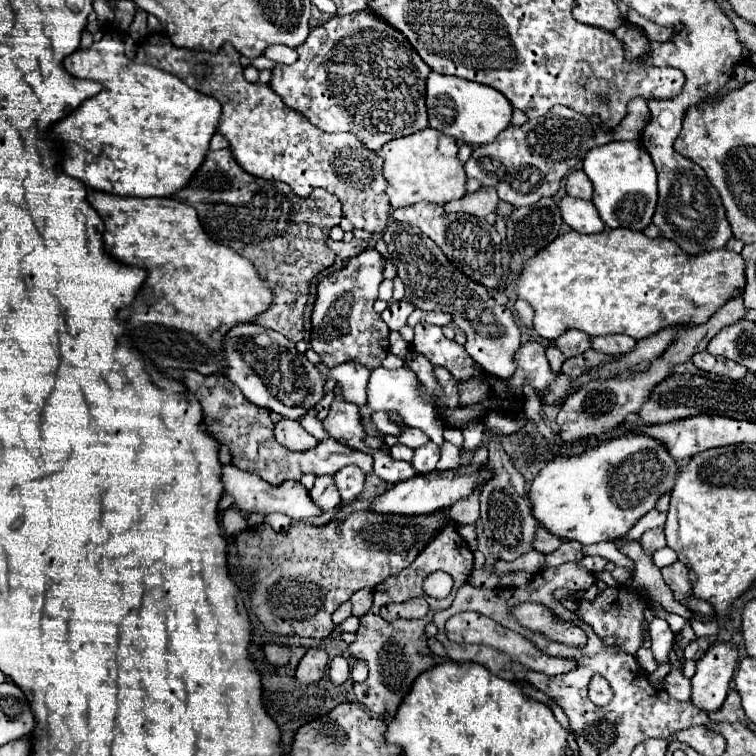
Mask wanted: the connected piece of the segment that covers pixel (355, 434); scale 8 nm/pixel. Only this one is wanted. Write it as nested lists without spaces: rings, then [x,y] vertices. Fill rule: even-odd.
[[[340,396],[334,398],[334,402],[328,410],[328,416],[322,420],[322,424],[324,424],[324,430],[330,434],[330,438],[334,438],[336,442],[350,446],[354,450],[368,452],[368,454],[374,452],[372,448],[366,448],[362,442],[362,438],[366,434],[364,434],[364,428],[360,426],[358,408],[350,402],[346,402],[344,398],[340,398]]]

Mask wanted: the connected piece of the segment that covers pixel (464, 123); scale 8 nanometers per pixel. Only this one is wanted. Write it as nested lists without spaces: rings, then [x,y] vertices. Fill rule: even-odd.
[[[432,72],[426,80],[426,106],[432,128],[470,146],[492,144],[498,134],[510,126],[512,120],[512,104],[502,98],[498,90],[460,78],[446,78],[438,72]]]

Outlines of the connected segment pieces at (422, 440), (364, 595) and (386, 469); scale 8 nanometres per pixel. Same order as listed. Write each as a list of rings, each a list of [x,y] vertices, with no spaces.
[[[412,428],[412,430],[406,430],[406,432],[402,432],[400,436],[386,434],[382,440],[384,440],[384,444],[386,444],[386,446],[404,444],[404,446],[408,446],[408,448],[420,448],[420,446],[424,446],[424,444],[428,442],[428,436],[426,436],[422,430],[416,430],[416,428]]]
[[[366,588],[366,590],[358,590],[352,598],[350,598],[350,602],[354,604],[354,610],[352,610],[352,614],[354,616],[364,616],[368,610],[370,610],[370,606],[372,606],[372,590],[370,588]]]
[[[376,450],[376,476],[380,476],[382,480],[386,480],[386,482],[390,482],[390,484],[396,484],[396,482],[414,478],[414,476],[418,476],[418,474],[420,474],[420,472],[418,472],[410,462],[392,460],[388,454]]]

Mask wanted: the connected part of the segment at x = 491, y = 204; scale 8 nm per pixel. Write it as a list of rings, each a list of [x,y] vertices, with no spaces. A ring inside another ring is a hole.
[[[480,188],[474,194],[466,194],[458,200],[446,202],[444,210],[446,212],[466,212],[466,214],[484,218],[486,214],[496,210],[496,204],[498,204],[498,194],[492,188]]]

